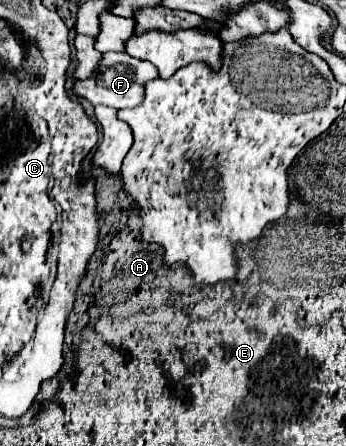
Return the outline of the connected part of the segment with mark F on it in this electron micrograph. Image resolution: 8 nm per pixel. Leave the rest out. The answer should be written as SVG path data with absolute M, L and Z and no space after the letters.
M103 53L101 63L97 65L97 71L93 77L85 81L75 81L73 93L75 97L87 99L91 105L109 105L115 109L125 109L125 107L137 107L143 101L143 83L149 79L159 77L157 69L147 61L139 61L135 57L129 57L127 53Z

